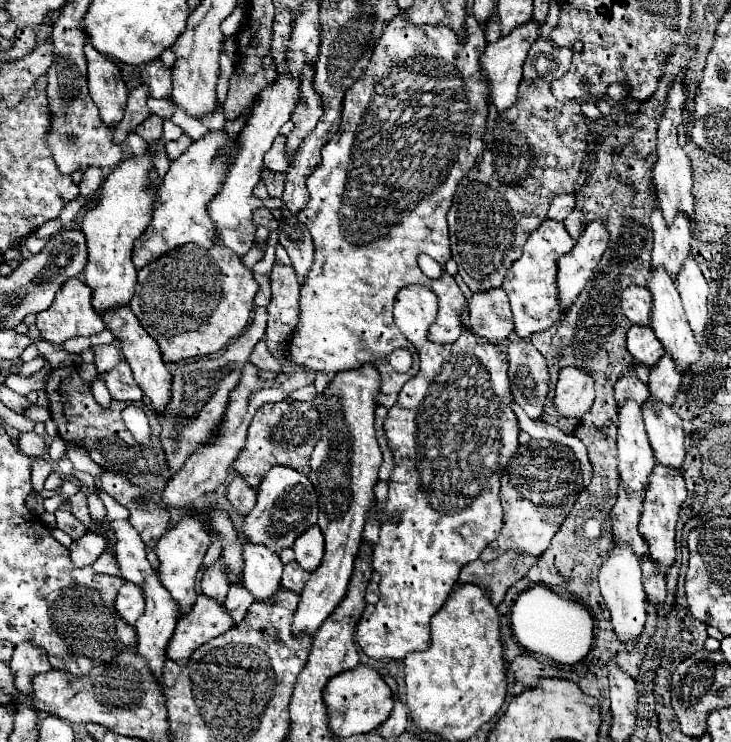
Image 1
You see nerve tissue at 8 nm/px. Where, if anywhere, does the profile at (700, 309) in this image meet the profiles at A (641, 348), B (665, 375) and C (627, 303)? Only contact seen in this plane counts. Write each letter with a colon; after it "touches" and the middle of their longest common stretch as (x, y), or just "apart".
A: apart
B: apart
C: apart

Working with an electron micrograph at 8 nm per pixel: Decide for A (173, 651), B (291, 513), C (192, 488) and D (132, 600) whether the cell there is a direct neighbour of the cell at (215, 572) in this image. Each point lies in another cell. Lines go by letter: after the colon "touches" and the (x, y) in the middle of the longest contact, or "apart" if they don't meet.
A: touches (212, 597)
B: apart
C: apart
D: apart

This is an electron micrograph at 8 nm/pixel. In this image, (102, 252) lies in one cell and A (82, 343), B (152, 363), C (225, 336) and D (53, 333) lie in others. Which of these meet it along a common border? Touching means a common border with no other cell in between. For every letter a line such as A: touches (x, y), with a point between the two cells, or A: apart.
A: apart
B: touches (114, 307)
C: touches (134, 287)
D: touches (91, 298)

